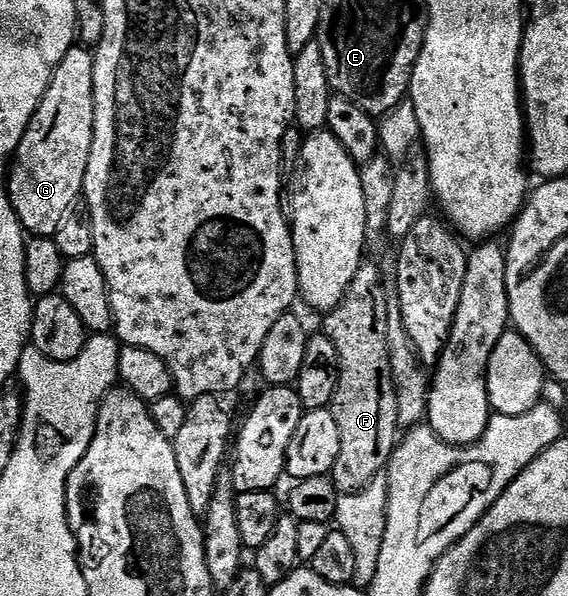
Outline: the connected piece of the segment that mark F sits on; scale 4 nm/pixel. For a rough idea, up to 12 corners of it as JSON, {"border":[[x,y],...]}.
{"border":[[363,264],[324,315],[338,350],[331,475],[358,493],[399,441],[382,326],[391,302]]}

